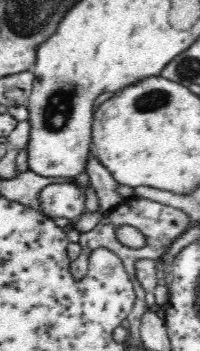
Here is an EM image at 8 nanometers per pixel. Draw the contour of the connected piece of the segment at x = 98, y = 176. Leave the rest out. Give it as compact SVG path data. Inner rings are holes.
M94 152L88 158L86 172L95 190L99 210L104 214L108 214L114 208L118 208L118 204L122 204L124 201L124 196L118 191L119 184L113 179L110 171L96 159Z

